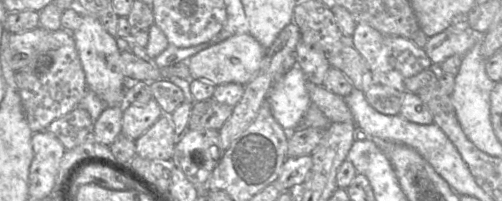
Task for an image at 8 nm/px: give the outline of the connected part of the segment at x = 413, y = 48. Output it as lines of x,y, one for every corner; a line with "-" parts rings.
367,24
356,25
351,41
371,71
372,81
364,93
368,103
384,115
400,114
407,92
405,80
429,69
433,64
425,50
407,38
384,35

